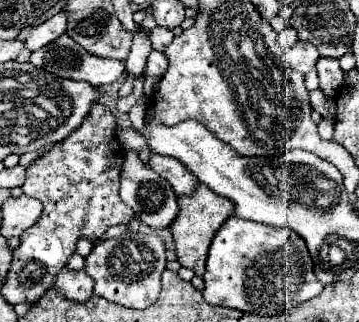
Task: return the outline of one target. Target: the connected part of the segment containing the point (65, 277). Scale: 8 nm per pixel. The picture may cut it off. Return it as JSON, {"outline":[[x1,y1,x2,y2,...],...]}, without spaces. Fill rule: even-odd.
{"outline":[[63,268,57,274,55,290,73,302,85,302,87,298,93,296,93,280,89,276,85,276,85,270,71,272,71,270]]}

